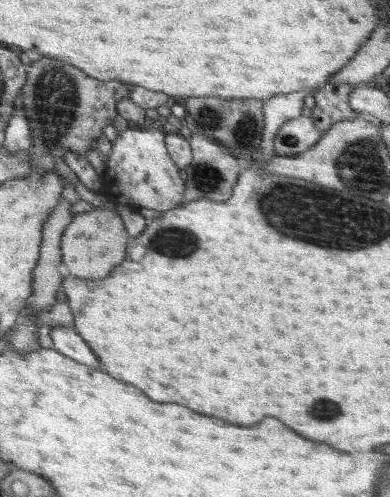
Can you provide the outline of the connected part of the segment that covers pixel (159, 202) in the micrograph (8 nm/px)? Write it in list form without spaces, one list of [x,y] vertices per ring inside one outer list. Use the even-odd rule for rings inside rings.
[[[157,127],[148,130],[127,129],[113,140],[110,155],[105,158],[103,172],[104,196],[118,206],[134,209],[152,208],[161,213],[174,209],[182,202],[183,181],[165,144],[165,134]]]

